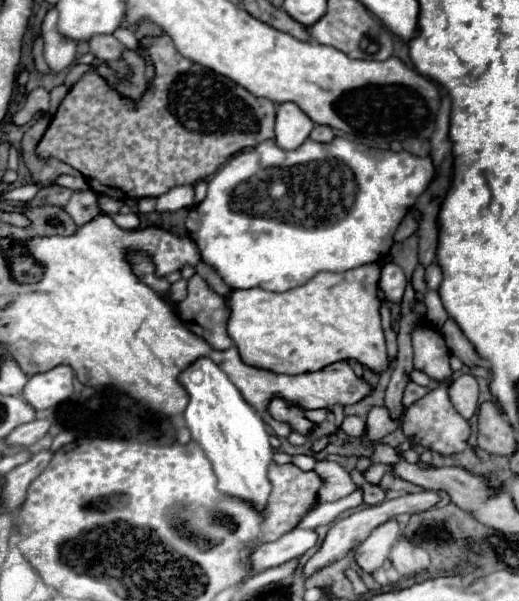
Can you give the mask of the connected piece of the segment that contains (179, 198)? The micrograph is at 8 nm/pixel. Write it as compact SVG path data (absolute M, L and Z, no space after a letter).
M176 186L164 196L156 198L156 212L176 212L180 208L188 208L194 204L194 188L192 186Z

